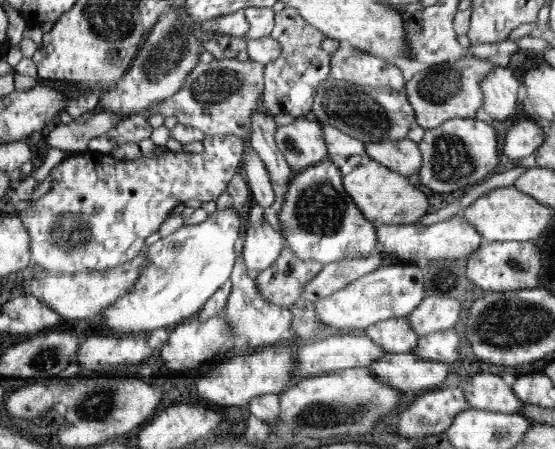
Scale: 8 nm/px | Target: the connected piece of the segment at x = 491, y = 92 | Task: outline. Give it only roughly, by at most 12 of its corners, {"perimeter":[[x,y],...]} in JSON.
{"perimeter":[[495,67],[480,81],[482,107],[492,119],[513,116],[520,78]]}

